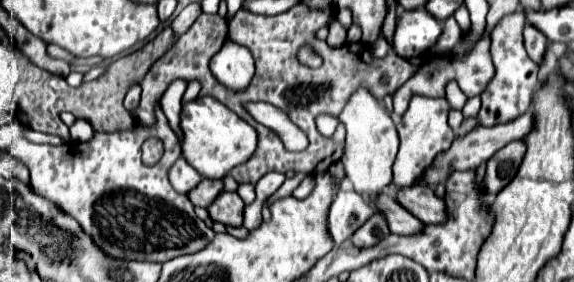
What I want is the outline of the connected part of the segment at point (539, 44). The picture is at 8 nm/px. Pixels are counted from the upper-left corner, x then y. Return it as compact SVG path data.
M525 26L523 38L525 38L527 54L529 54L535 62L541 62L543 52L545 52L545 48L547 48L547 38L543 38L543 34L539 34L539 30L535 30L533 26Z

